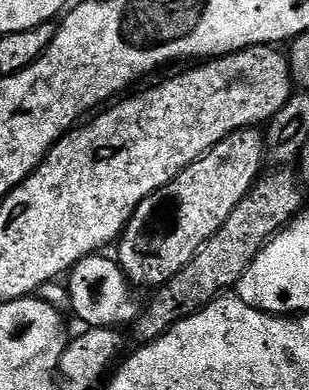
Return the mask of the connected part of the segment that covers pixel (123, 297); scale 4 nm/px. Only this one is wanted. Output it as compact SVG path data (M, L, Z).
M97 253L87 255L82 261L78 261L67 276L68 299L72 302L72 309L77 317L84 322L85 328L110 327L119 328L119 323L131 325L136 322L136 316L140 314L141 304L136 304L132 296L133 284L129 283L127 276L121 269L115 258L107 259L107 254Z

